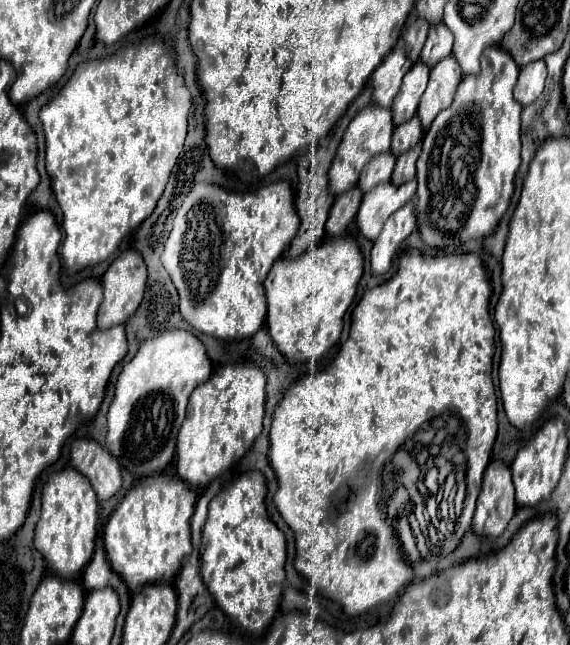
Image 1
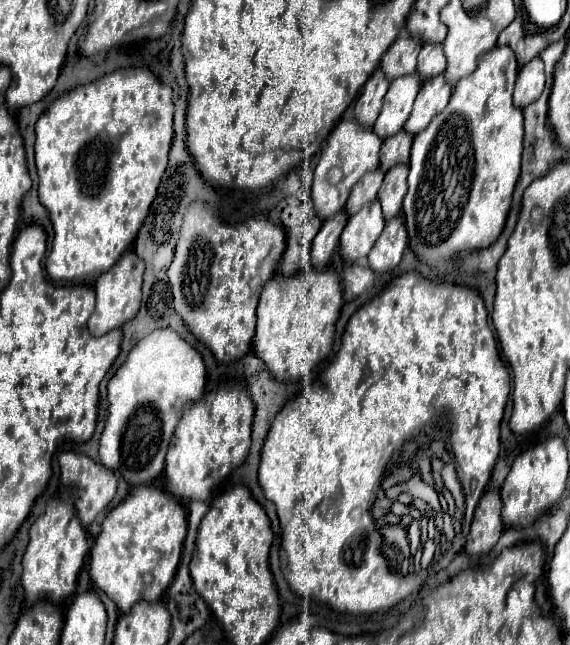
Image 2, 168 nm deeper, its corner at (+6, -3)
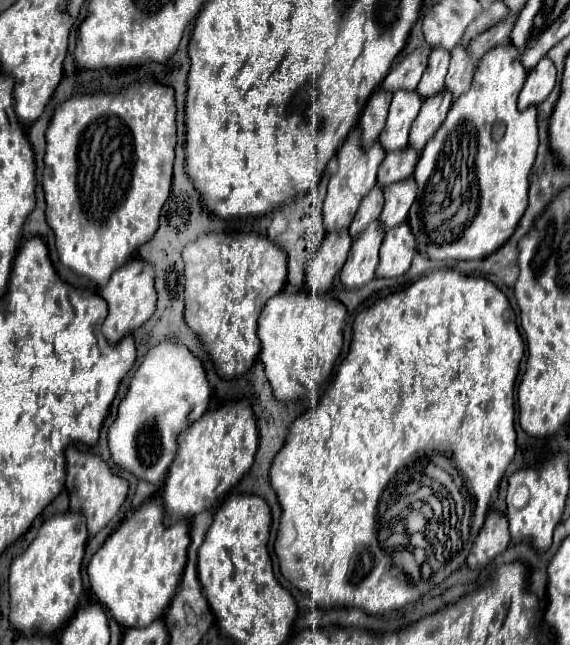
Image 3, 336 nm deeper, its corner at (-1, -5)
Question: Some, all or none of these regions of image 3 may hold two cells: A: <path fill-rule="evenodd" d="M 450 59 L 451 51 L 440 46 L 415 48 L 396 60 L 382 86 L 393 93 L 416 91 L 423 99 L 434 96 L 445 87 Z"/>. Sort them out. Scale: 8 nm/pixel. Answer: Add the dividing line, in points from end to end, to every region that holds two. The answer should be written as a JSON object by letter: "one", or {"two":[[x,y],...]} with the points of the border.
{"A":{"two":[[431,47],[428,52],[426,66],[415,90]]}}

